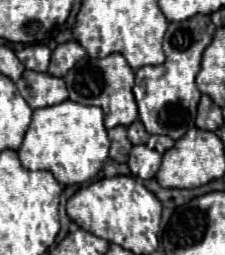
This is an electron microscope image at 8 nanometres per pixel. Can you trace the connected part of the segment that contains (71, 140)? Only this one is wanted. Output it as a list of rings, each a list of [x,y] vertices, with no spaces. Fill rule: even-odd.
[[[64,100],[54,106],[38,108],[18,148],[22,166],[28,170],[50,170],[60,184],[82,184],[92,180],[108,160],[110,140],[104,128],[104,114],[98,106],[84,106]]]

